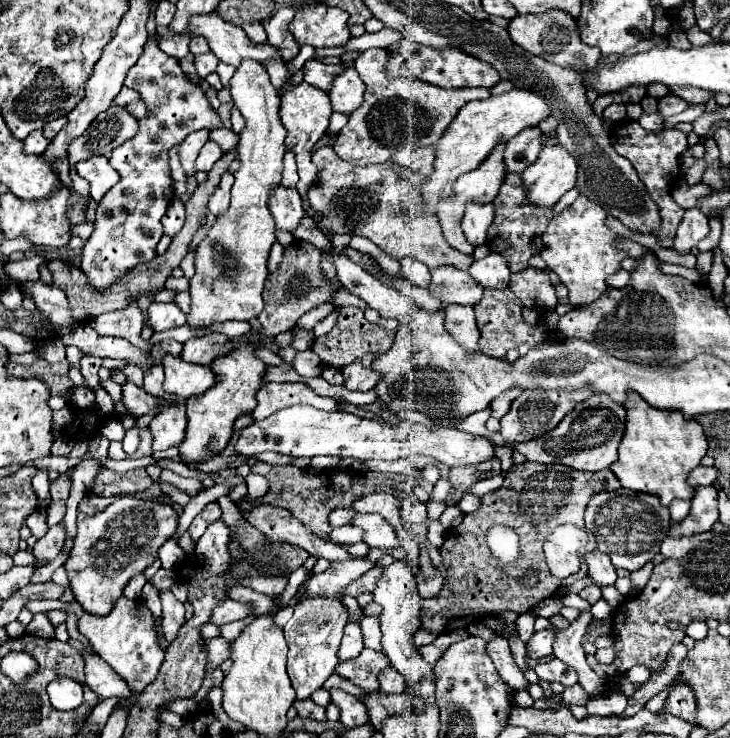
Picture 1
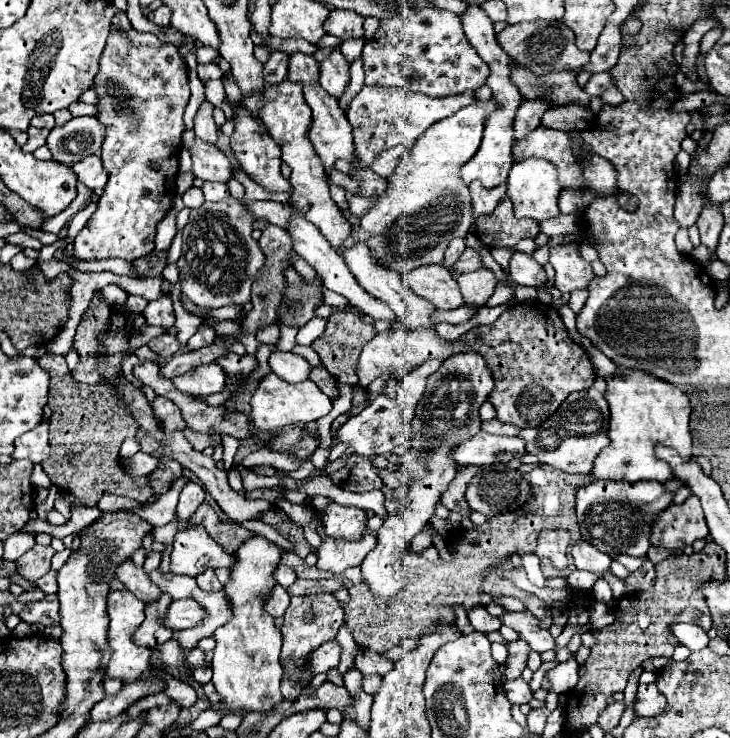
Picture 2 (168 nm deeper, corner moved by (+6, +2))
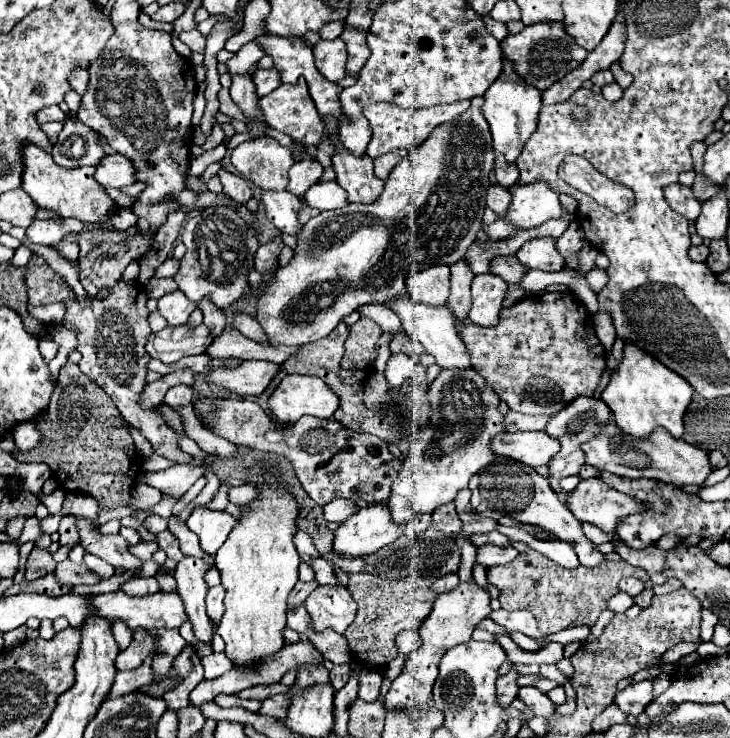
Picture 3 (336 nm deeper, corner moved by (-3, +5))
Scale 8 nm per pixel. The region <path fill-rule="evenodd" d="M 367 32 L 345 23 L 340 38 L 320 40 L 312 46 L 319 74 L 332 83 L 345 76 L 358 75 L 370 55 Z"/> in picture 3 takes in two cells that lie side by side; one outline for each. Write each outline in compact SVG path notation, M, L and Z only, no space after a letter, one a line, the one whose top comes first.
M351 24L343 25L343 33L340 35L341 41L346 45L348 55L346 65L346 76L358 75L361 68L370 55L369 46L367 46L367 32L359 30L358 27L352 27Z
M340 38L320 40L312 46L315 64L323 78L338 83L346 76L347 51L346 45Z

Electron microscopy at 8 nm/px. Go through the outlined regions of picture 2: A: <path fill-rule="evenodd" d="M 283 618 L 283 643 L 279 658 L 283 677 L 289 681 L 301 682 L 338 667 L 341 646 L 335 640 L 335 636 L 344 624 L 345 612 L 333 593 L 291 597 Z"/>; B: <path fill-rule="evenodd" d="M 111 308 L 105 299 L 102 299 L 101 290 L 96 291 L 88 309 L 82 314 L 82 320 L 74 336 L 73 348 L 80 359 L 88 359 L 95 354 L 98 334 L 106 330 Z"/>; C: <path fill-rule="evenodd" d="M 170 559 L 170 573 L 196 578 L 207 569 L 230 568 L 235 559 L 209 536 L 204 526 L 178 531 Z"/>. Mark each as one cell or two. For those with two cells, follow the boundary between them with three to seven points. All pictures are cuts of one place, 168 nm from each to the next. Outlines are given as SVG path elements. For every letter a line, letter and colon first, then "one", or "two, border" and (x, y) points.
A: two, border (334, 640), (330, 639), (321, 643), (308, 656), (307, 668), (312, 676)
B: one
C: one

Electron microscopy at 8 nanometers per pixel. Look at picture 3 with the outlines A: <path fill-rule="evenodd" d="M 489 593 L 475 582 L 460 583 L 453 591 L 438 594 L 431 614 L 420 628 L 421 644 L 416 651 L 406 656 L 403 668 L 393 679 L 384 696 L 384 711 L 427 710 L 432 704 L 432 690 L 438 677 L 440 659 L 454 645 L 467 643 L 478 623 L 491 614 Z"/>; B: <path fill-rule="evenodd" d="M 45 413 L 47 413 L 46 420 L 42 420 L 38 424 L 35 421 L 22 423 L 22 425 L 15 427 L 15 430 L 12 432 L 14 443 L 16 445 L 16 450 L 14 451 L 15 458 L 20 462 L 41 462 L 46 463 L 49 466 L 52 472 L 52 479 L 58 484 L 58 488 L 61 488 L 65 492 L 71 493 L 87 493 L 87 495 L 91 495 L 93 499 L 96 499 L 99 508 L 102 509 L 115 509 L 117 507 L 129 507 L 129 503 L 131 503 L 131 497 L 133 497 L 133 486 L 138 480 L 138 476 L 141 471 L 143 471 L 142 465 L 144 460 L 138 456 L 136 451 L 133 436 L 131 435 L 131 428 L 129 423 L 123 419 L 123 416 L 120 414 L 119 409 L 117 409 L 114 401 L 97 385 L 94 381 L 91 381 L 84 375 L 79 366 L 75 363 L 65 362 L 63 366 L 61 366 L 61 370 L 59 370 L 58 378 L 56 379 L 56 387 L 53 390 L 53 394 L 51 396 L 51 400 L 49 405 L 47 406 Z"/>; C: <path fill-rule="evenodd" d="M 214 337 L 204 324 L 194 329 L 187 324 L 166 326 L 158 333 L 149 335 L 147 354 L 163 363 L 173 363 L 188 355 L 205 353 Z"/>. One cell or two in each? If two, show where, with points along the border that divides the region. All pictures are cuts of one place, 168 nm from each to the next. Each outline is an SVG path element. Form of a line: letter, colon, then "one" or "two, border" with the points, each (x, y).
A: one
B: two, border (38, 424), (37, 426), (41, 430), (41, 441), (38, 445), (24, 455), (16, 449)
C: one

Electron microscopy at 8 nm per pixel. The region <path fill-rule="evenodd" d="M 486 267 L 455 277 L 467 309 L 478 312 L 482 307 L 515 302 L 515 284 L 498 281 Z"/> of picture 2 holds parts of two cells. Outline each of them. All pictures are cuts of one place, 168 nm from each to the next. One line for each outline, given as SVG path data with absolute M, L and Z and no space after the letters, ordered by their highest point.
M486 267L475 270L475 272L458 274L455 280L462 293L463 306L473 313L484 307L488 303L488 299L492 297L495 286L499 282L494 275Z
M499 281L495 286L494 293L492 297L488 299L488 303L485 304L487 307L498 306L503 304L508 304L510 302L515 302L515 284L506 284L506 282Z

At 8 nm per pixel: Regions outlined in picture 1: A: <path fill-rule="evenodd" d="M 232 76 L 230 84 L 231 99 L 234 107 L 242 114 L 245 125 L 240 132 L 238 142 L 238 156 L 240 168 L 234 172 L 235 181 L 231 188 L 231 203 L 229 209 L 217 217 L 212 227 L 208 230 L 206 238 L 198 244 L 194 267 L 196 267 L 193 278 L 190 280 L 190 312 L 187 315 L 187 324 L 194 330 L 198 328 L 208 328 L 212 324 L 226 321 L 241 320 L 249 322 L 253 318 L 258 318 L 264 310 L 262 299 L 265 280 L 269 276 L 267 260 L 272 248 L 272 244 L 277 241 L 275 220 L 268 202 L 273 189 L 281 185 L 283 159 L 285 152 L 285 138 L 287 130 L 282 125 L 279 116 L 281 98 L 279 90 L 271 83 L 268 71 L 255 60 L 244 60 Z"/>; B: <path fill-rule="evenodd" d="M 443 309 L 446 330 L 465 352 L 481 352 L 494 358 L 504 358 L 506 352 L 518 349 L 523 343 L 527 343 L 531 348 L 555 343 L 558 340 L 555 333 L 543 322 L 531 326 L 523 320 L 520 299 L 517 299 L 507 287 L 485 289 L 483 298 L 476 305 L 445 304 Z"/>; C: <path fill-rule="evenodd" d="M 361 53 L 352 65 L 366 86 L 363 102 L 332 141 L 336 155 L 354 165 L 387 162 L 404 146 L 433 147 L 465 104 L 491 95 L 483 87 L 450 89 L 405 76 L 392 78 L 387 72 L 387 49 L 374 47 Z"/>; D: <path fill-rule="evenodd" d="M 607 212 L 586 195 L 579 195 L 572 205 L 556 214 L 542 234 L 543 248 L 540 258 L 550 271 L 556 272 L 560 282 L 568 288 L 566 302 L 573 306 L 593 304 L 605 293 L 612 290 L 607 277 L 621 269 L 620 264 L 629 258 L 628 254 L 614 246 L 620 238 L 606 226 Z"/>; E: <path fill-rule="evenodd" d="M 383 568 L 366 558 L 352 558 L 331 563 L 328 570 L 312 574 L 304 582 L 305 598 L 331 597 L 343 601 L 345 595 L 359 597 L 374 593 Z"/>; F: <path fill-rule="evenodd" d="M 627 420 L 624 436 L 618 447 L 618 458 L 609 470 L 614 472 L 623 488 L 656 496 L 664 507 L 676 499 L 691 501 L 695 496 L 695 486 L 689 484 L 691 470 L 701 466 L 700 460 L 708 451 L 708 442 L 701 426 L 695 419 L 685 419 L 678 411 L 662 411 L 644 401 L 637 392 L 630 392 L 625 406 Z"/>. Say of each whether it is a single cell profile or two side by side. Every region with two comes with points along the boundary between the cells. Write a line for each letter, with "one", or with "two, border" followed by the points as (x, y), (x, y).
A: one
B: two, border (474, 305), (473, 311), (479, 331), (478, 346), (481, 351)
C: one
D: one
E: two, border (374, 565), (354, 579), (342, 591), (345, 594)
F: one

